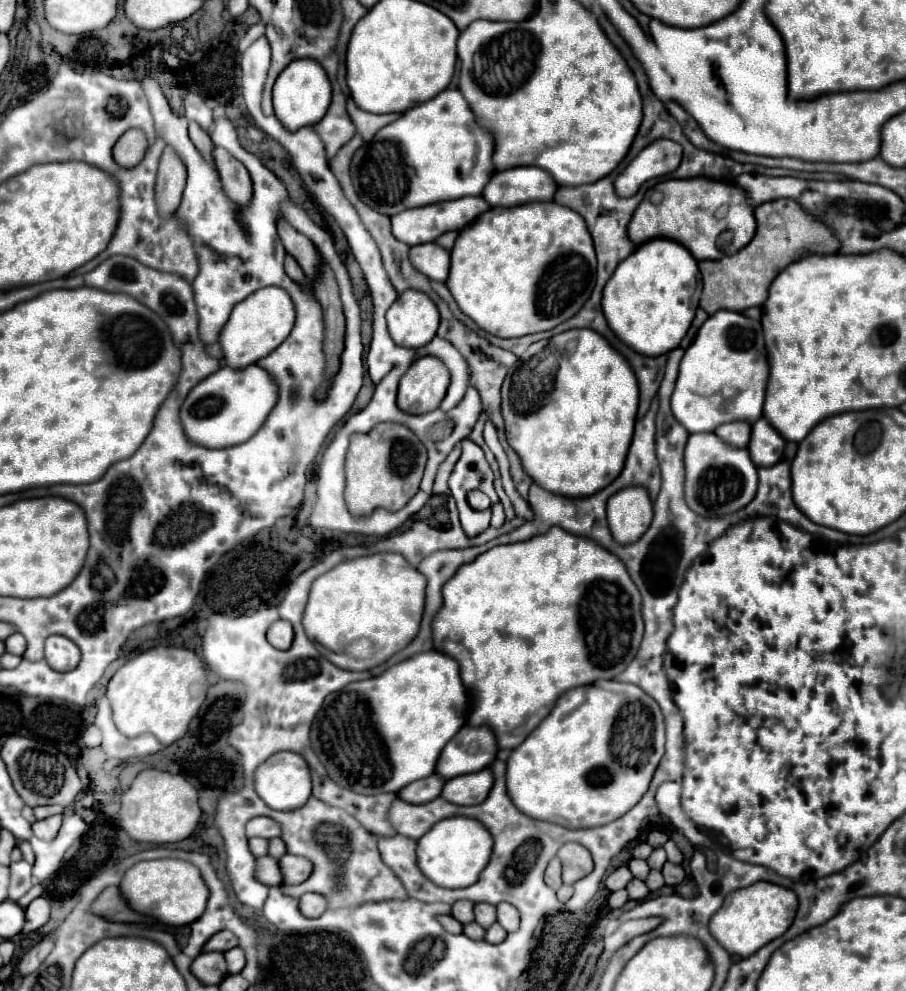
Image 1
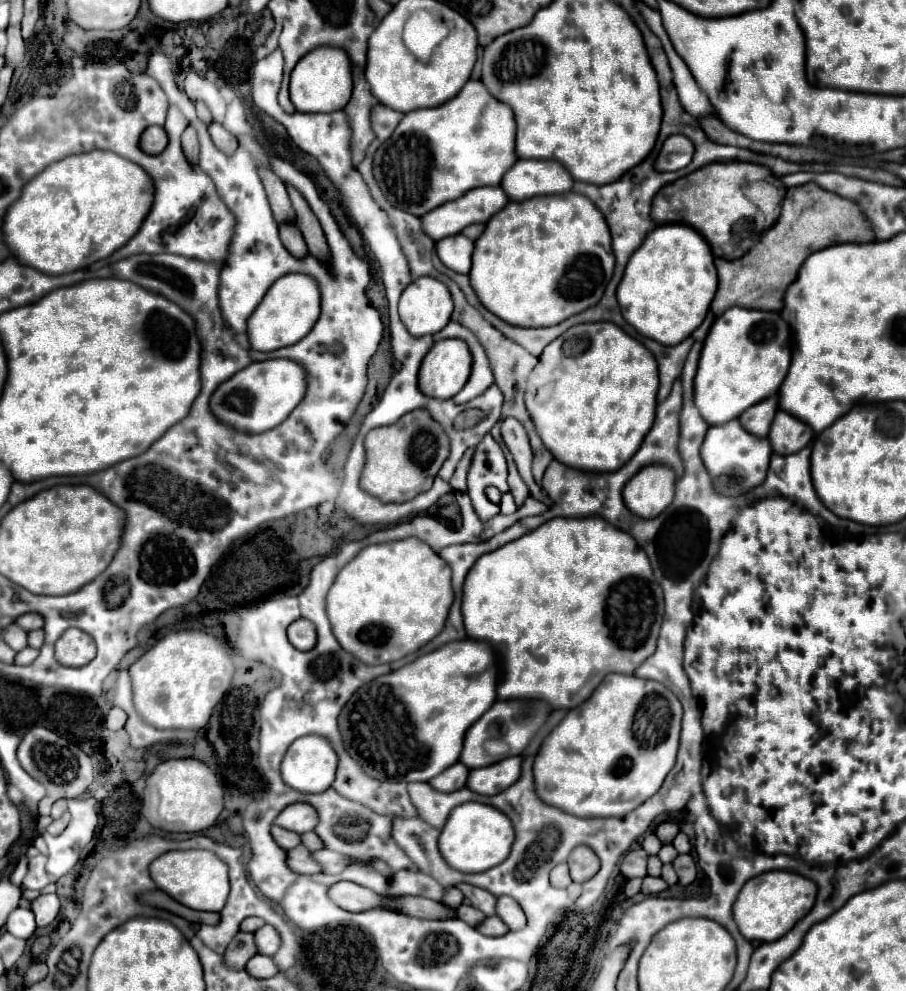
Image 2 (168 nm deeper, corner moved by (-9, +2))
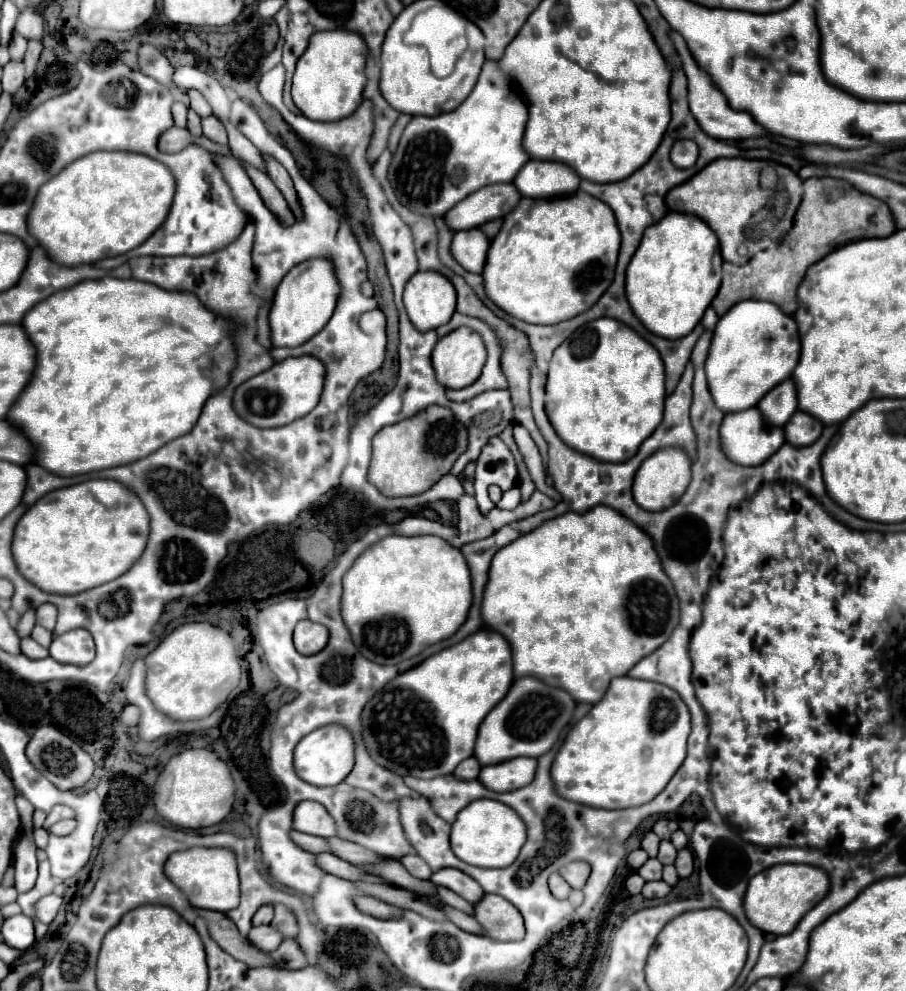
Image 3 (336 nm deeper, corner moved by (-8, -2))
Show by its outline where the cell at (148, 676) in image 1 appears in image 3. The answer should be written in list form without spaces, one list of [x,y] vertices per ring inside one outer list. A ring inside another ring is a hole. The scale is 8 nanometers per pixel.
[[[187,622],[177,626],[145,658],[147,696],[157,710],[175,720],[199,720],[209,716],[239,684],[241,666],[233,638],[209,622]]]

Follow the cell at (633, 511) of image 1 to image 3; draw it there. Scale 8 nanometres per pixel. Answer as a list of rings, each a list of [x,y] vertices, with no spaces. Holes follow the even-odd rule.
[[[659,448],[657,454],[651,454],[635,474],[633,498],[635,502],[649,512],[659,512],[673,506],[691,482],[691,458],[683,448]]]

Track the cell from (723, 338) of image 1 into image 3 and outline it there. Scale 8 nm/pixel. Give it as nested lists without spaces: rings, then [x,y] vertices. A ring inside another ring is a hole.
[[[745,300],[735,304],[719,322],[713,334],[713,342],[709,348],[709,356],[705,362],[705,372],[709,380],[709,390],[713,394],[715,404],[719,410],[725,414],[729,412],[739,412],[747,410],[759,404],[759,400],[773,390],[779,382],[787,380],[797,366],[801,356],[801,340],[799,340],[799,330],[797,322],[793,316],[785,314],[777,304],[773,302],[763,302],[763,300]]]

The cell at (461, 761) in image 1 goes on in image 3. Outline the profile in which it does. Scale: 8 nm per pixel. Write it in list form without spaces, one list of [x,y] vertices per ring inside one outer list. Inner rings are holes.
[[[533,676],[517,678],[509,694],[483,720],[475,744],[475,758],[479,758],[481,766],[499,764],[503,760],[527,756],[531,752],[535,754],[533,758],[539,758],[559,740],[561,732],[571,722],[575,708],[577,702],[563,688],[549,686]]]

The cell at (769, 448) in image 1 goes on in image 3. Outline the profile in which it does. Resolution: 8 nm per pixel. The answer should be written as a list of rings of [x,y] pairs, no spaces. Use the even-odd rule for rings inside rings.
[[[801,410],[795,412],[785,426],[785,438],[787,442],[795,442],[795,446],[809,446],[811,442],[815,442],[815,438],[819,438],[821,432],[823,424]]]

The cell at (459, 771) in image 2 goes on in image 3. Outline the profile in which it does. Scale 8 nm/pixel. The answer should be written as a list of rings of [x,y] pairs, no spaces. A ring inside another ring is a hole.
[[[471,756],[471,758],[467,758],[467,760],[463,760],[457,768],[455,768],[455,776],[457,778],[467,778],[467,780],[475,780],[477,776],[479,776],[479,772],[481,772],[481,764],[479,764],[479,760],[475,758],[475,756]]]

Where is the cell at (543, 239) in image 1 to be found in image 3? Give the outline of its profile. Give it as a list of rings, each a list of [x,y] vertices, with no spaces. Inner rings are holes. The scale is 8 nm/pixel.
[[[575,192],[551,200],[523,198],[519,206],[507,214],[501,232],[493,238],[487,264],[483,270],[487,296],[507,314],[531,324],[555,324],[589,310],[607,286],[613,282],[613,272],[621,248],[621,234],[613,210],[599,198],[585,192]]]

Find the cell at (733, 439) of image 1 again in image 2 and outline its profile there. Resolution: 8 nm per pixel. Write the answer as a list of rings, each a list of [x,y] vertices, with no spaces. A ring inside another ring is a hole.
[[[774,398],[772,402],[760,402],[760,406],[752,406],[752,410],[746,410],[738,420],[746,432],[758,438],[766,438],[776,408],[778,408],[778,398]]]

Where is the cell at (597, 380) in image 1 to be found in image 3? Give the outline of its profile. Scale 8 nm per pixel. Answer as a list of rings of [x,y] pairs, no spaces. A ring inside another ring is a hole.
[[[597,318],[563,342],[547,372],[547,416],[573,450],[601,462],[625,462],[663,418],[665,366],[659,352],[615,318]]]

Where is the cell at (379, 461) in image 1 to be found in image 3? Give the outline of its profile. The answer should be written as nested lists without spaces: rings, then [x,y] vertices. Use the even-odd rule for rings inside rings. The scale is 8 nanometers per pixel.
[[[429,406],[423,412],[405,418],[397,424],[385,426],[373,438],[373,460],[369,468],[369,482],[387,496],[415,496],[429,490],[431,484],[441,480],[453,468],[459,454],[467,450],[467,428],[445,406]]]

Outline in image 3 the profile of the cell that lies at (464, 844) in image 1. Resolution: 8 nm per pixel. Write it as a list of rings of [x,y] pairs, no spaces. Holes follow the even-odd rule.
[[[475,800],[465,806],[451,828],[451,848],[457,858],[481,868],[507,868],[527,840],[527,826],[515,810],[497,800]]]

